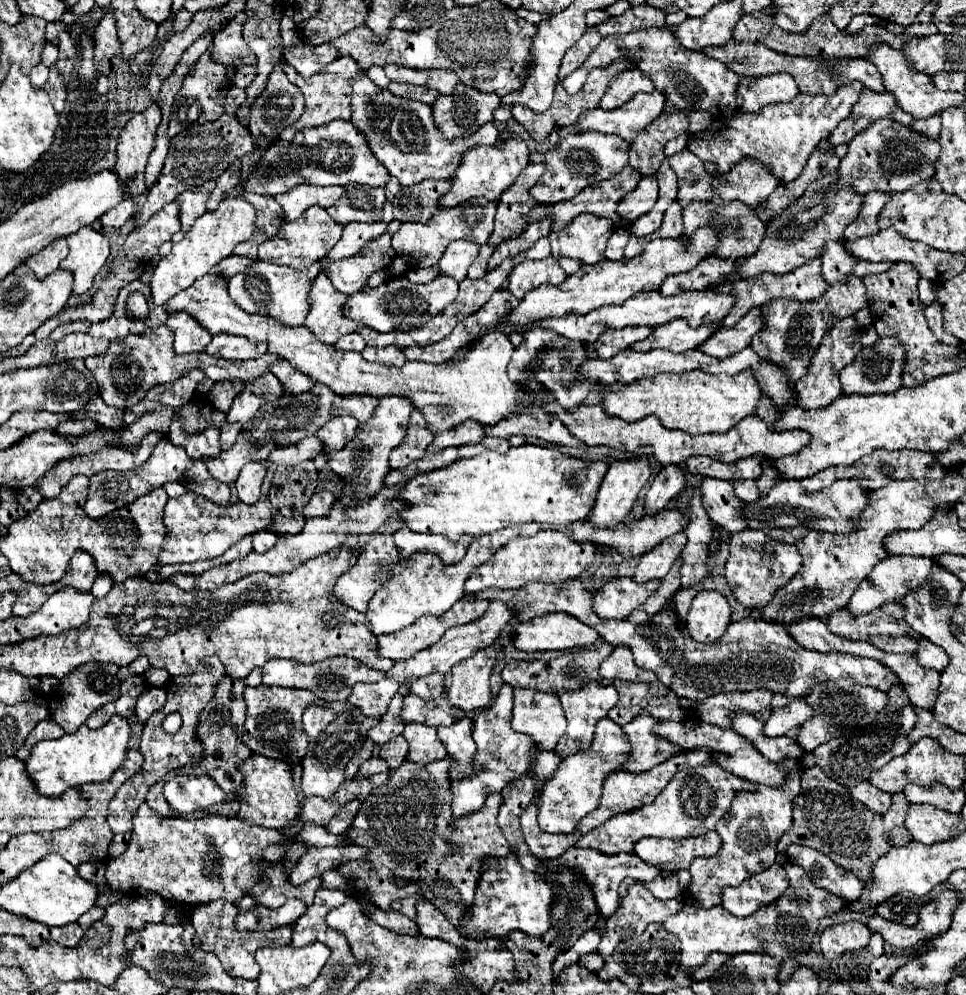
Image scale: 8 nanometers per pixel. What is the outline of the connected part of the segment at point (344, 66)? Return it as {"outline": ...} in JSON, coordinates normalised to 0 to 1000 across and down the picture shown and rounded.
{"outline":[[[361,56],[351,58],[343,64],[339,64],[339,68],[322,78],[312,78],[303,68],[299,68],[299,80],[312,88],[314,96],[316,96],[316,113],[314,117],[301,125],[299,129],[295,129],[291,133],[291,141],[303,141],[303,137],[316,129],[326,129],[326,127],[334,127],[339,123],[345,123],[349,119],[353,121],[361,121],[363,119],[363,80],[374,72],[374,68],[370,66],[370,62]]]}

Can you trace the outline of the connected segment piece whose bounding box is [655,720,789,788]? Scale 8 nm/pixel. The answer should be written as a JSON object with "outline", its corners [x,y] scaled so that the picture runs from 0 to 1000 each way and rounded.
{"outline":[[[682,726],[678,730],[678,736],[682,736],[686,742],[693,742],[695,746],[703,748],[707,754],[724,754],[724,752],[732,752],[736,756],[736,760],[740,760],[740,764],[744,764],[744,770],[757,778],[761,778],[763,782],[775,784],[775,786],[784,786],[784,788],[792,788],[798,792],[806,792],[813,788],[817,776],[815,772],[811,772],[808,768],[796,766],[784,752],[780,752],[769,740],[765,740],[761,734],[746,734],[740,732],[736,728],[722,728],[717,734],[709,730],[709,726],[699,728],[699,726]]]}

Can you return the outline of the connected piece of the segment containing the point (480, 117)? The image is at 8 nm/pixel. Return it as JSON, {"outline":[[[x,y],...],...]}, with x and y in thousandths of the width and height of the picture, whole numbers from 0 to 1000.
{"outline":[[[486,88],[486,96],[477,92],[454,96],[448,105],[448,121],[463,139],[486,137],[510,121],[510,111],[517,105],[517,96]]]}

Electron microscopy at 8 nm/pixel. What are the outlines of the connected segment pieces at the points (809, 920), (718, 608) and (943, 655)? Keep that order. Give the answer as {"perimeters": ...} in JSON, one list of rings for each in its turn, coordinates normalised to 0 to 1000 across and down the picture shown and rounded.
{"perimeters":[[[[815,866],[813,874],[817,880],[815,896],[806,905],[802,905],[802,909],[786,913],[786,917],[780,917],[775,923],[759,923],[748,911],[740,911],[734,915],[722,911],[707,911],[701,919],[693,921],[686,929],[690,937],[699,939],[705,947],[703,971],[719,973],[728,969],[736,957],[786,957],[804,965],[829,965],[829,961],[840,955],[840,947],[846,941],[848,923],[862,921],[864,917],[869,917],[875,911],[875,905],[873,901],[864,901],[852,892],[846,892],[831,876],[831,872]]],[[[724,595],[719,599],[709,629],[717,643],[722,645],[740,645],[744,643],[753,629],[757,627],[757,609],[744,595]]],[[[943,631],[939,633],[939,637],[941,637],[943,641],[947,641],[949,647],[951,647],[949,655],[945,657],[945,659],[949,661],[949,665],[951,665],[951,669],[955,669],[958,673],[970,673],[970,675],[976,675],[978,669],[982,667],[982,659],[980,659],[980,655],[978,655],[976,651],[968,649],[968,647],[960,645],[960,643],[953,641],[951,637],[947,637]]]]}

